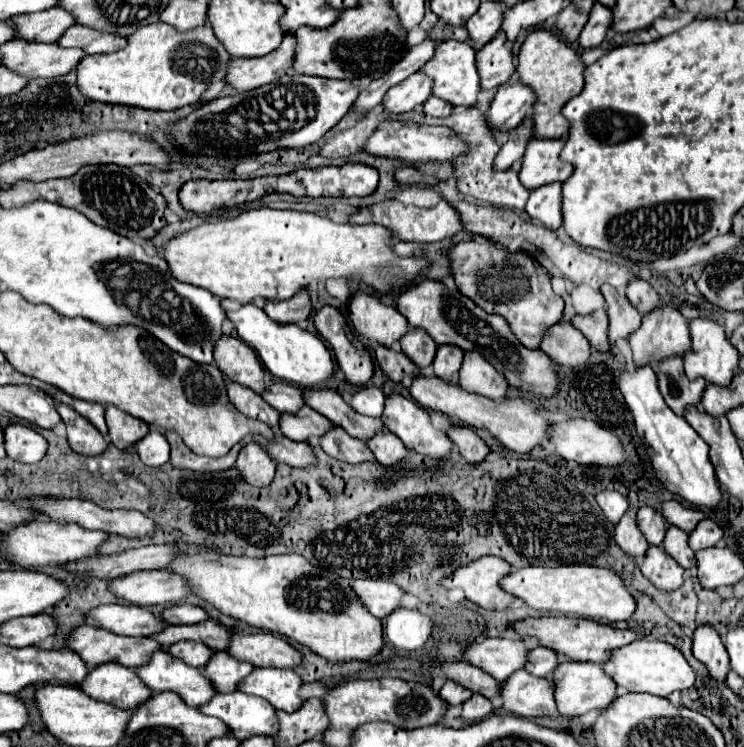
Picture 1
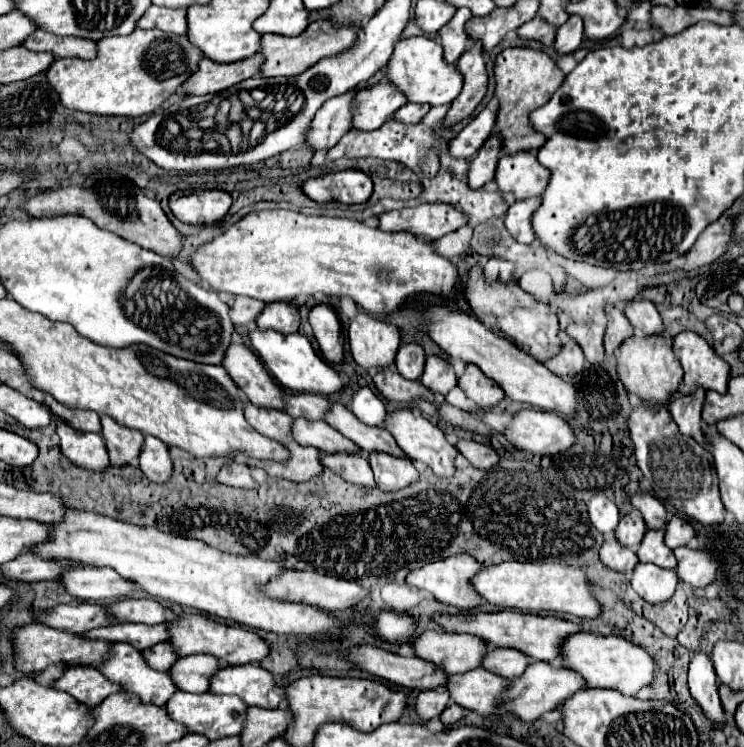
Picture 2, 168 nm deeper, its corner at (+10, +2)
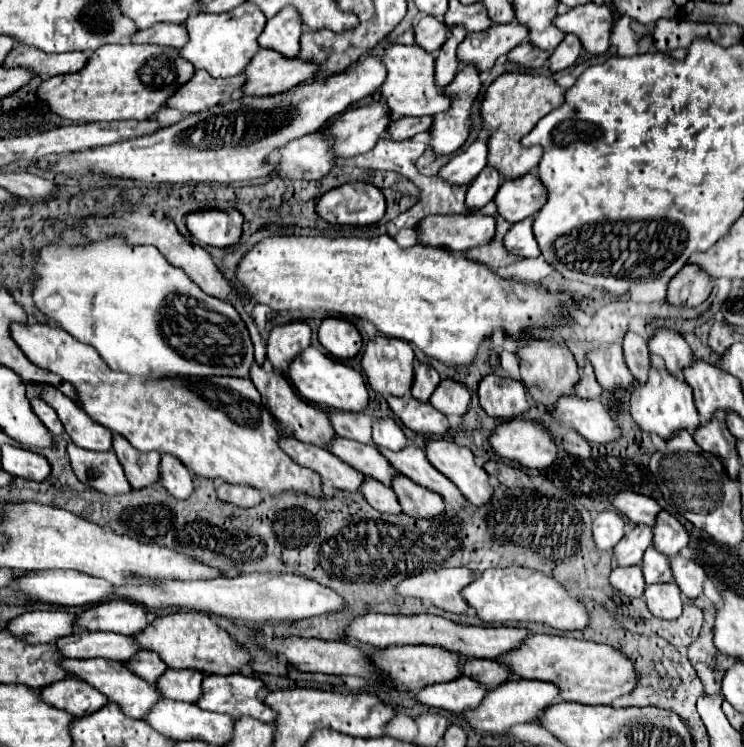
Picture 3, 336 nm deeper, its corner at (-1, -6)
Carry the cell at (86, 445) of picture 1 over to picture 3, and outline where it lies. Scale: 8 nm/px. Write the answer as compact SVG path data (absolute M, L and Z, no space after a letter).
M70 442L68 456L74 474L86 486L108 496L128 494L128 490L132 490L114 450L92 452L92 450L82 450Z

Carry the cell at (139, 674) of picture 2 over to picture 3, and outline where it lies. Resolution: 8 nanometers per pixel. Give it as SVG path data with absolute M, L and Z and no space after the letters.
M66 658L64 660L64 666L68 666L68 674L72 674L74 678L82 678L90 686L94 686L110 702L118 704L120 710L124 710L124 714L128 714L130 718L142 718L160 700L160 694L158 694L156 686L154 684L148 684L146 680L138 678L136 674L132 674L122 662L106 660L106 658L92 658L92 660Z

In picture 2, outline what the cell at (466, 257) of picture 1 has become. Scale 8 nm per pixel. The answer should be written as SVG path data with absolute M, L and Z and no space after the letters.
M473 266L469 270L469 274L467 274L463 294L465 294L473 314L481 322L485 322L499 336L509 338L517 348L531 354L535 360L543 362L543 360L551 358L559 350L561 340L557 336L557 332L559 332L557 312L549 304L539 302L535 296L521 290L521 286L517 284L515 278L511 278L509 282L503 282L503 280L487 282L487 278L483 274L483 268Z

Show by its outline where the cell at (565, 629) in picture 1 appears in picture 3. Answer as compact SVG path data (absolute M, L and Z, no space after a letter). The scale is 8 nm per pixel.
M368 612L348 624L344 630L346 638L356 640L358 644L372 646L372 648L388 648L388 646L402 646L402 644L432 644L440 646L448 652L466 656L466 658L496 658L498 654L504 654L508 650L518 648L524 638L530 636L528 630L522 628L508 628L508 626L462 626L454 624L442 616L434 614L374 614Z

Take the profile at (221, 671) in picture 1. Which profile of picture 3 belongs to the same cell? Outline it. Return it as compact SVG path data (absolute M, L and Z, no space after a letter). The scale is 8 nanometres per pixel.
M168 668L158 680L156 690L160 696L178 702L196 702L202 692L202 674L196 670L172 670Z

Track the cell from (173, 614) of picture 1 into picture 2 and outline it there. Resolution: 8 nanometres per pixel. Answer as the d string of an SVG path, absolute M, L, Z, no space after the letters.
M125 598L107 608L109 612L113 612L113 616L119 622L141 622L141 624L161 624L167 620L167 612L169 612L165 604L151 598L143 598L143 600Z

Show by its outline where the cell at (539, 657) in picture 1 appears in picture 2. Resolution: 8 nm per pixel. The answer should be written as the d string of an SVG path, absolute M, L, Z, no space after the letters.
M489 648L483 660L485 670L495 672L507 680L519 678L527 666L529 666L529 656L513 648Z

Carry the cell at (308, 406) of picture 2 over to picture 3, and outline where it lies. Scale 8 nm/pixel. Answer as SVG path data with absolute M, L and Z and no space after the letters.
M332 412L330 414L330 422L336 430L336 434L340 434L342 438L348 440L356 440L356 442L372 442L372 424L374 418L370 414L344 414L344 412Z

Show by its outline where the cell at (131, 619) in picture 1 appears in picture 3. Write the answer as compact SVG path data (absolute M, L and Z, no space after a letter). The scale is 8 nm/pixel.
M34 610L34 612L26 612L12 618L6 624L6 630L10 634L16 634L16 638L24 638L24 642L54 642L74 632L74 614L62 612L62 610Z

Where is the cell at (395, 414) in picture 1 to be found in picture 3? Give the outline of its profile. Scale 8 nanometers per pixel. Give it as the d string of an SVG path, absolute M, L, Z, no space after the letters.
M450 440L426 442L426 456L430 464L450 478L468 502L482 506L492 502L494 486L488 482L488 474L474 462L474 454Z

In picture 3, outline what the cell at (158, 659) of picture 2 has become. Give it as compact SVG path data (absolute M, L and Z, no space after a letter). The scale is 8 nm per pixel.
M140 650L140 654L136 654L136 658L130 658L128 662L124 662L136 676L144 678L146 682L156 682L160 678L160 674L166 670L166 664L160 660L160 656L156 656L150 650Z

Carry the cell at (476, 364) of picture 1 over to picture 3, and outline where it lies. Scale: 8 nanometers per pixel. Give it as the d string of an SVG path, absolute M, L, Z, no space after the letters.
M488 374L478 386L480 406L492 418L518 418L528 412L526 388L516 378L502 378L498 374Z

